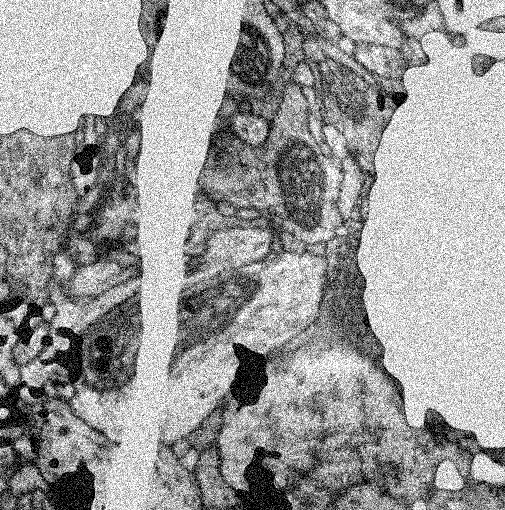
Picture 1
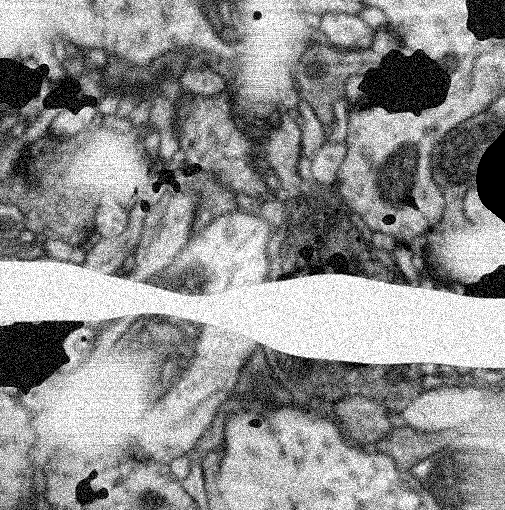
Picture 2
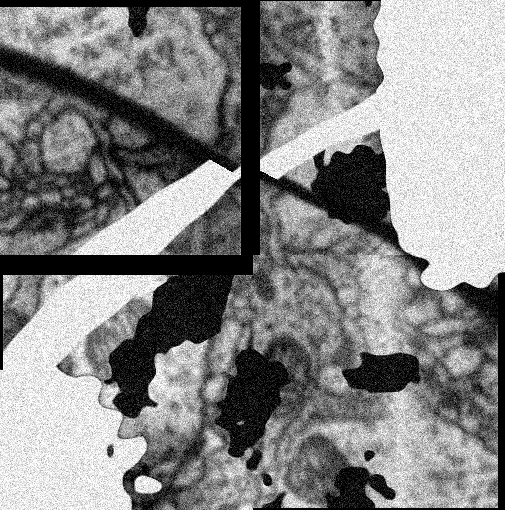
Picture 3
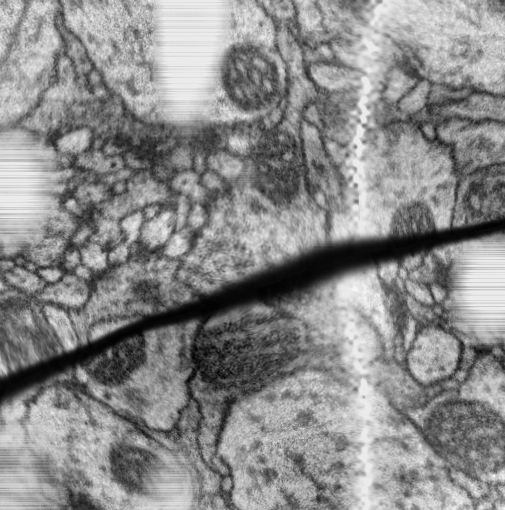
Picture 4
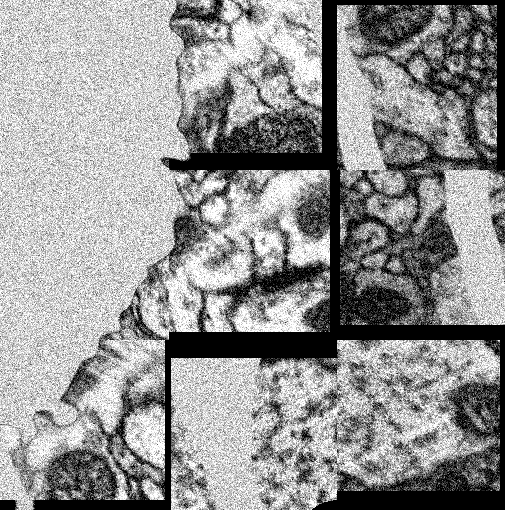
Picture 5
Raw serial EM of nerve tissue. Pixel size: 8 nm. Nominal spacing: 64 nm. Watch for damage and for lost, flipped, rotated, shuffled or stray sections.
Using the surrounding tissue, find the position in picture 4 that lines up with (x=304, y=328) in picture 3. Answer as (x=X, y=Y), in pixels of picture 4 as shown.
(x=252, y=222)

